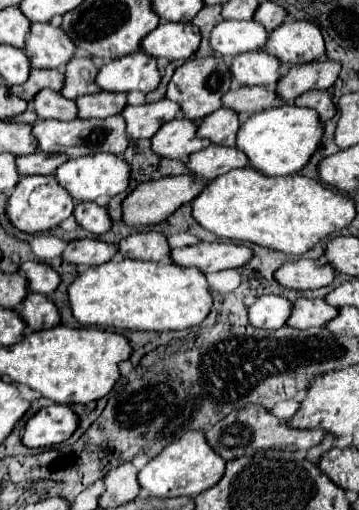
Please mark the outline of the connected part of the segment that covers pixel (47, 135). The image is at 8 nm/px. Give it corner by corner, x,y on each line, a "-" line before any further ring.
108,116
104,120
88,118
88,120
70,120
70,122
58,122
58,120
42,120
32,126
32,134
38,140
38,150
44,154
62,152
68,158
80,158
96,152
108,152
120,156
128,148
128,136
126,136
126,124
122,116

